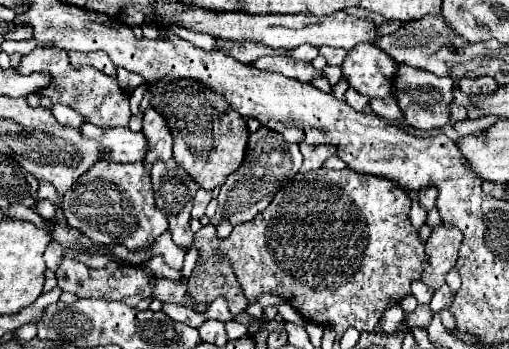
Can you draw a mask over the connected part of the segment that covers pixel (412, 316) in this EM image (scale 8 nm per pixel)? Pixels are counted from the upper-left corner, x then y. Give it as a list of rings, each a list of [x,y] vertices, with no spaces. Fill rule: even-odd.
[[[418,305],[416,309],[414,309],[414,313],[408,313],[404,319],[402,319],[402,331],[400,333],[408,333],[408,329],[412,329],[412,327],[422,327],[422,329],[426,329],[428,325],[430,325],[430,321],[432,321],[432,309],[428,307],[428,305]]]

